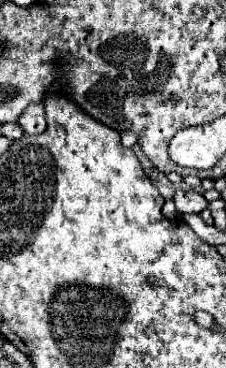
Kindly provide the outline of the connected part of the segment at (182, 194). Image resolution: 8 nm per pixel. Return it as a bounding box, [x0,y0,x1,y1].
[173,190,207,214]

